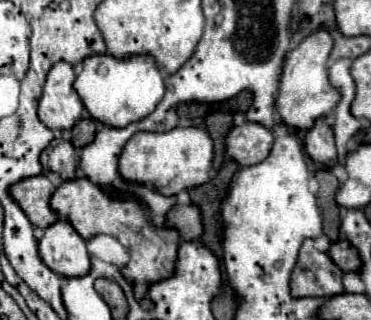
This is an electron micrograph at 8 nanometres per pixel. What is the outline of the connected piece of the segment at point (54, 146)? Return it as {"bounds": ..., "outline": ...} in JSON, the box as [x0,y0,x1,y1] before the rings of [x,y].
{"bounds":[41,137,77,179],"outline":[[[57,137],[41,153],[41,165],[45,171],[55,171],[63,179],[75,179],[77,171],[77,151],[71,141]]]}

